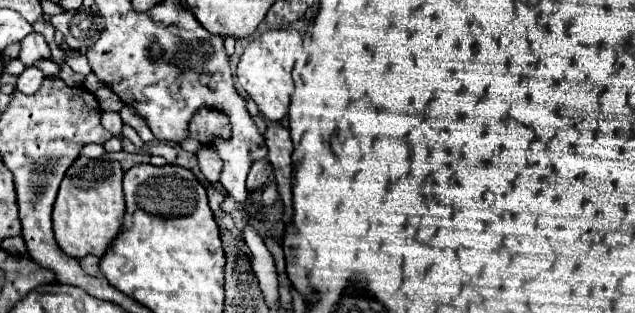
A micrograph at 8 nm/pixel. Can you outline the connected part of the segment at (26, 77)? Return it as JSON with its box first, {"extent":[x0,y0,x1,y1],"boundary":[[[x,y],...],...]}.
{"extent":[16,66,44,94],"boundary":[[[30,66],[30,68],[24,68],[24,72],[18,76],[18,82],[16,82],[16,88],[24,94],[34,94],[44,82],[44,74],[36,68],[36,66]]]}

